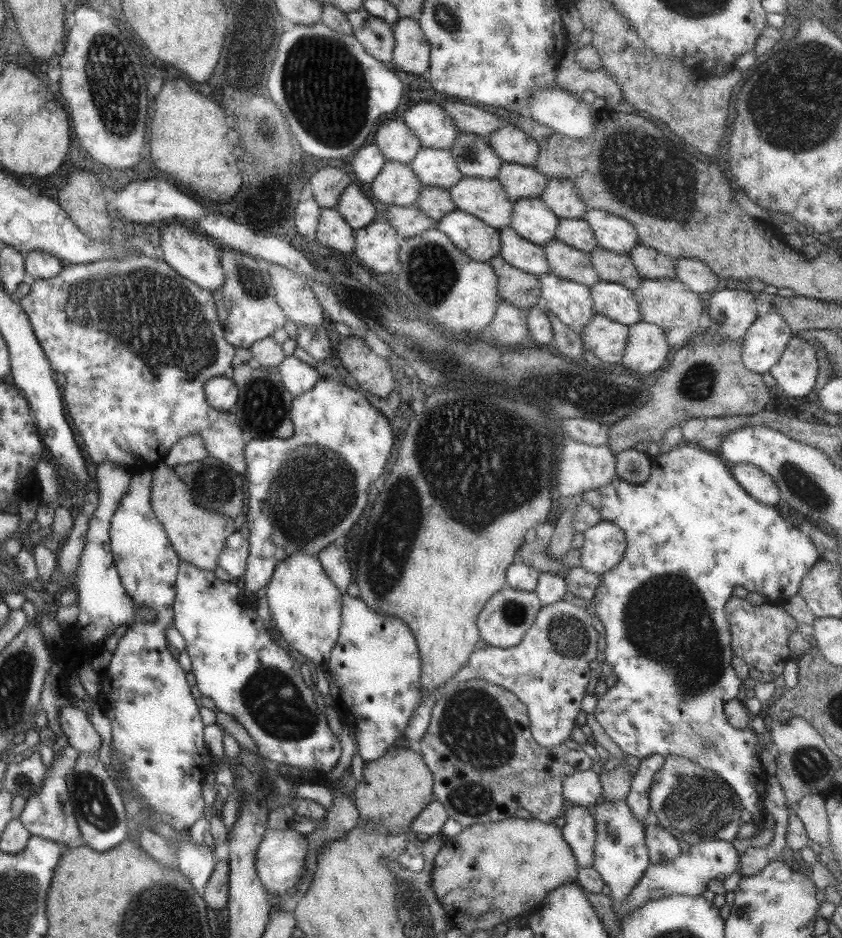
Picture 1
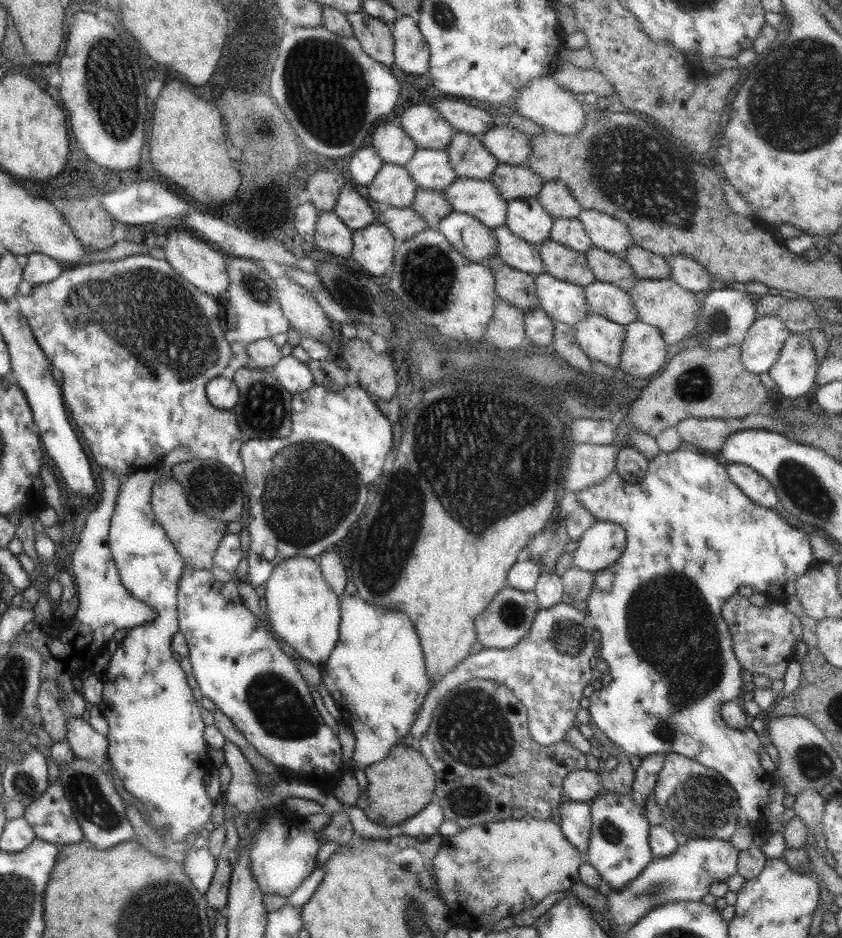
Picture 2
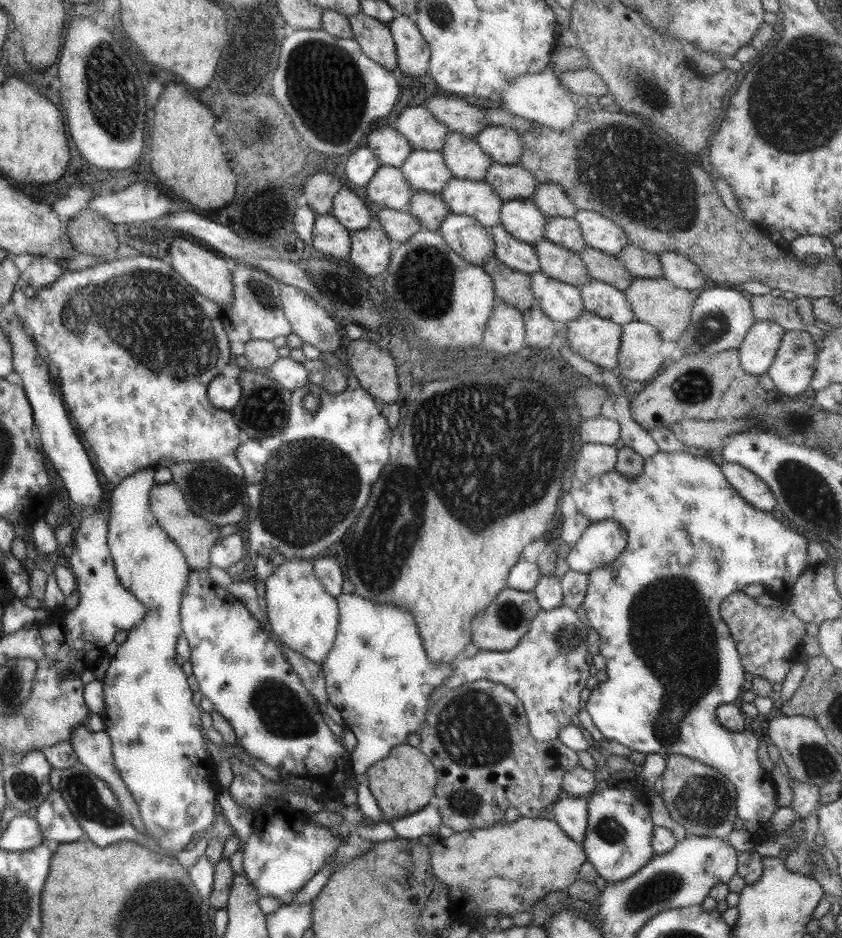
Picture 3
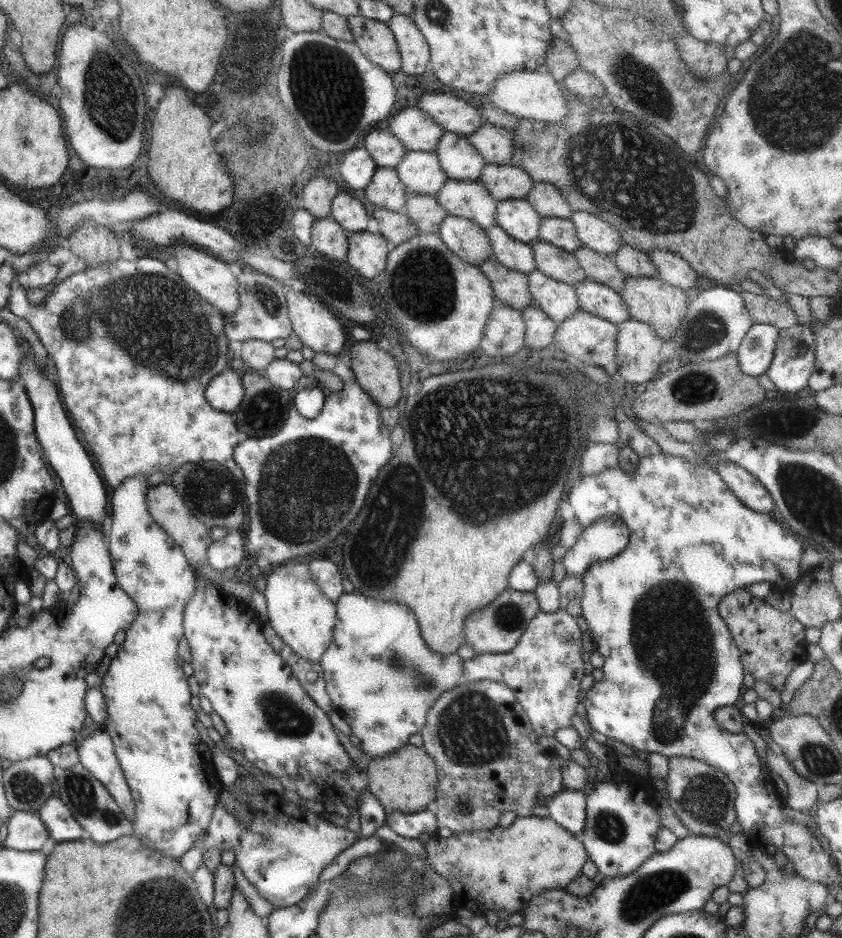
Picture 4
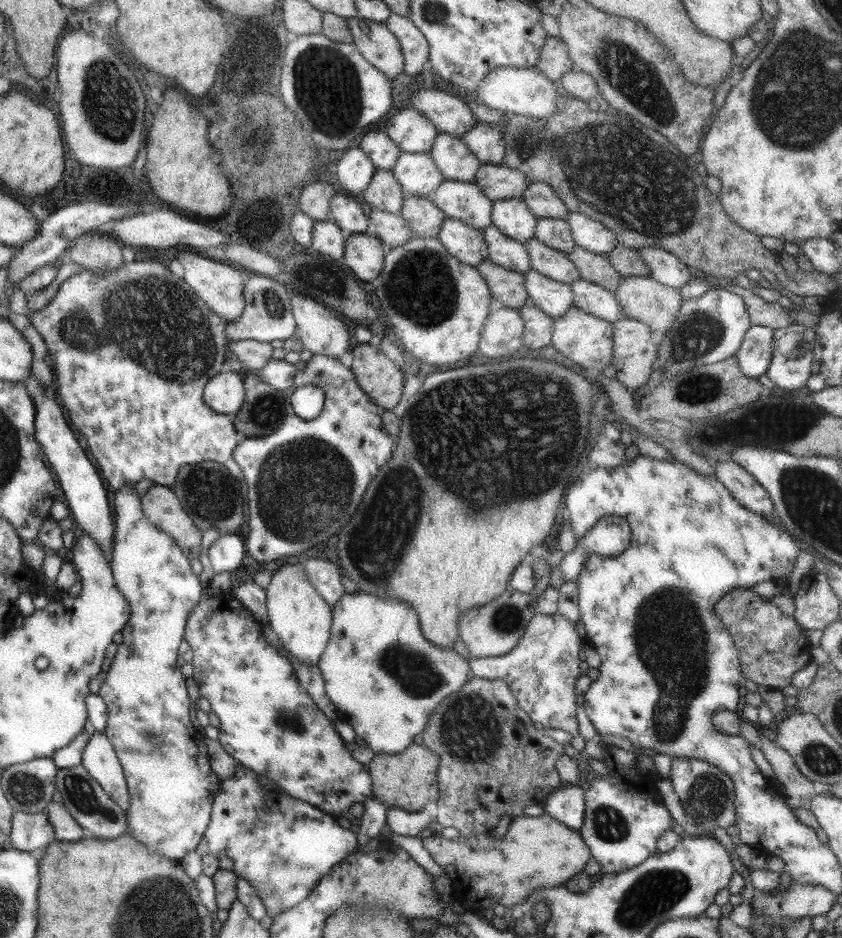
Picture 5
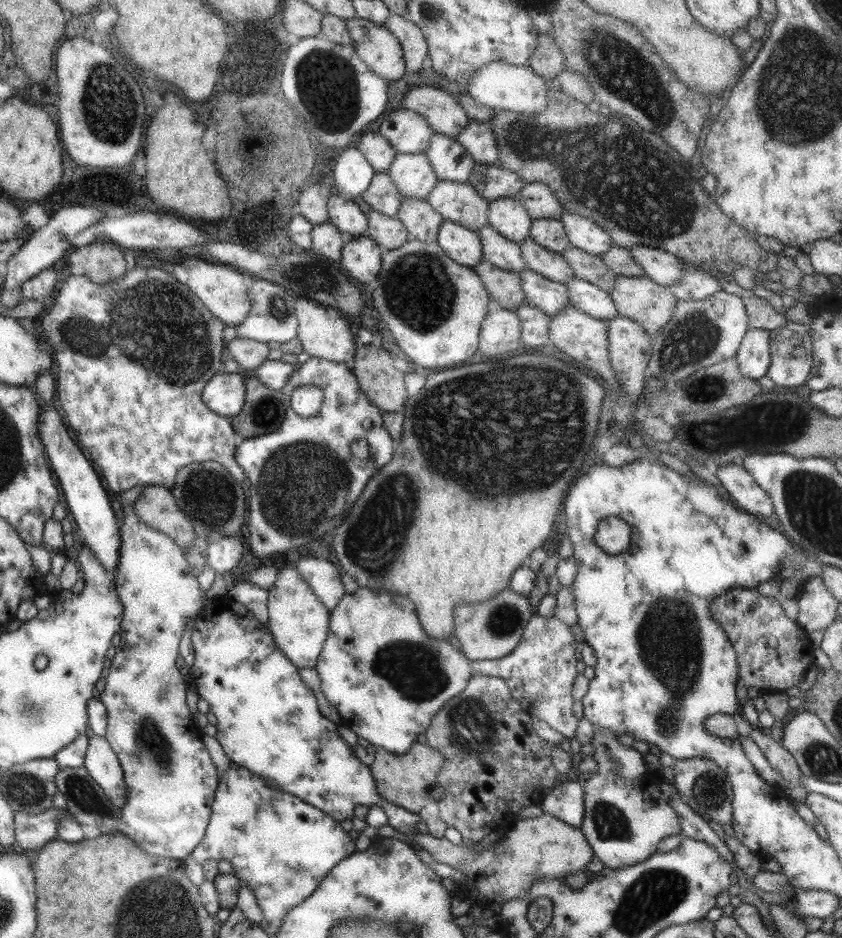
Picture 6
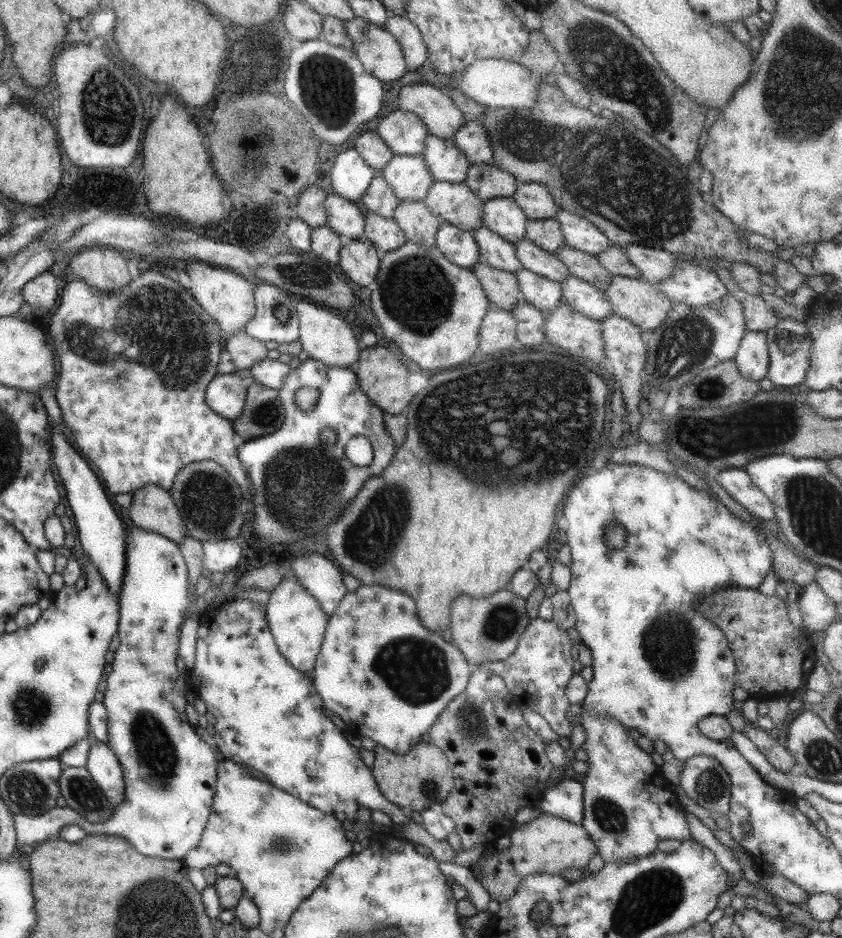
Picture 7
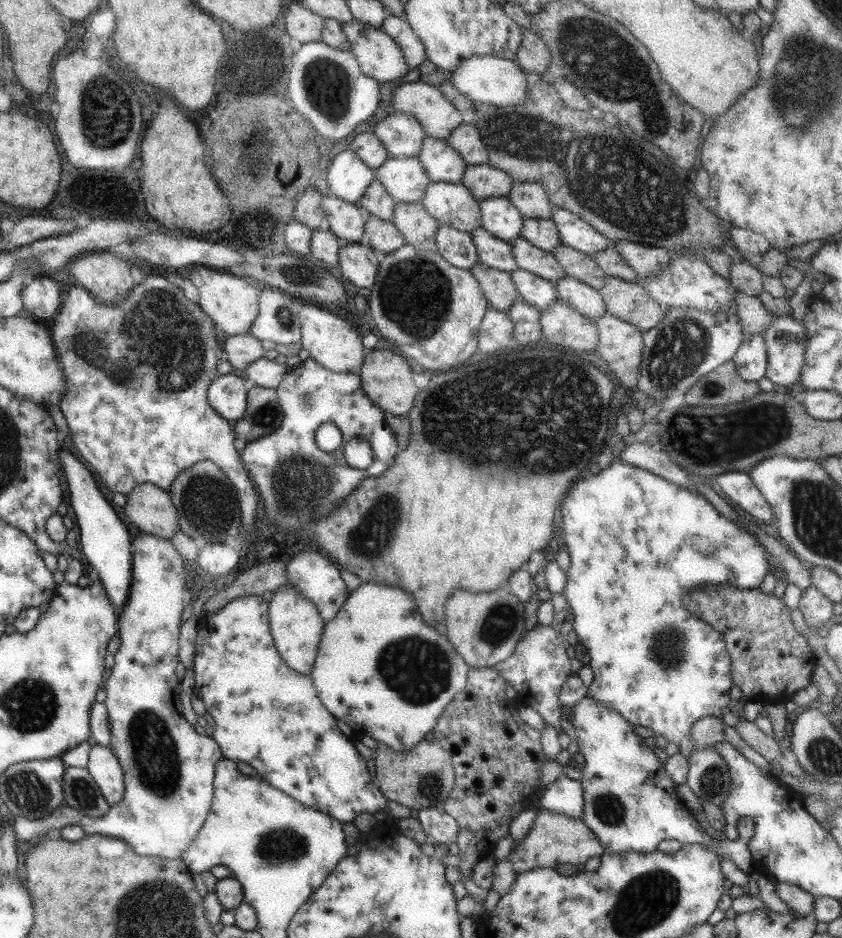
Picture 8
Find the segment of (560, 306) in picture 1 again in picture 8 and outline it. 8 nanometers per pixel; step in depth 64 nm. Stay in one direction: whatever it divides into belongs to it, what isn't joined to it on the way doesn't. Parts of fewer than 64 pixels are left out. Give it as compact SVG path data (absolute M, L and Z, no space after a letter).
M519 269L511 271L510 276L523 302L537 310L544 311L558 300L554 283Z

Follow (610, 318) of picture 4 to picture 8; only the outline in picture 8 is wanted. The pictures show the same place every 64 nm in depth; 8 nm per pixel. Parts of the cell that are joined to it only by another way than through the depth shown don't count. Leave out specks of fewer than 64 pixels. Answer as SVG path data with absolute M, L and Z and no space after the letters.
M571 276L559 278L554 284L557 288L557 299L565 302L569 308L575 309L575 312L579 312L585 318L594 321L597 317L607 314L607 308L595 288Z

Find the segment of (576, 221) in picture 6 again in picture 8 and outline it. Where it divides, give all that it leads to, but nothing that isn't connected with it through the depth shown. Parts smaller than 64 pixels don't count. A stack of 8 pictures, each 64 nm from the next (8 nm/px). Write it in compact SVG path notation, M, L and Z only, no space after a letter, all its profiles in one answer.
M553 207L550 220L559 234L560 245L576 252L592 256L606 250L611 241L567 210Z

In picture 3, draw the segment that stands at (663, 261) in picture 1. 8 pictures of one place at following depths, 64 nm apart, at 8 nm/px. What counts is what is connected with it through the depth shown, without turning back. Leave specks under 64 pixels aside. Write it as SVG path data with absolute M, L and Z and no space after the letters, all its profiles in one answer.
M630 244L623 248L615 258L633 278L656 279L663 276L663 268L660 267L655 254L644 252Z

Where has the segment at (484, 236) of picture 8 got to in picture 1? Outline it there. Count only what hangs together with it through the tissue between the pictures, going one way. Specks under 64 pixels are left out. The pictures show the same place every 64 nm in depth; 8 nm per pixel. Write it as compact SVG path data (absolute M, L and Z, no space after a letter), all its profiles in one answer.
M501 228L498 232L500 250L497 256L506 264L535 276L549 273L543 247L530 244L511 228Z

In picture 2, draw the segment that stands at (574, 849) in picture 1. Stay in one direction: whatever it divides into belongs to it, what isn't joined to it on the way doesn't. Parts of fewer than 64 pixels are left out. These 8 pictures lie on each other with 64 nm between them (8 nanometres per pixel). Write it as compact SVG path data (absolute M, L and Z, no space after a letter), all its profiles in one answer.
M564 799L558 812L559 828L563 836L579 851L581 862L587 862L587 845L591 837L590 805Z

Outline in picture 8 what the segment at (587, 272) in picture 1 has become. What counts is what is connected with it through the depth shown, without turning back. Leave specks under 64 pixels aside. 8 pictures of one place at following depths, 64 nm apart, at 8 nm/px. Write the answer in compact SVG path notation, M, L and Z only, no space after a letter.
M519 236L509 241L513 259L519 270L530 272L552 283L566 276L563 268L559 267L552 258L551 253L538 250L526 241Z

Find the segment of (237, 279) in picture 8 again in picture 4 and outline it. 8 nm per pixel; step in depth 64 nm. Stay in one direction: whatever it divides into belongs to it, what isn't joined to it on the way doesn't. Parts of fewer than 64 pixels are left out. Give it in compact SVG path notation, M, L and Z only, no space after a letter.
M175 245L173 248L173 257L177 262L177 274L181 280L199 296L207 304L211 304L213 308L226 319L228 315L233 314L239 308L239 297L237 297L237 277L231 273L228 264L214 257L208 256L206 253L197 251L188 245Z

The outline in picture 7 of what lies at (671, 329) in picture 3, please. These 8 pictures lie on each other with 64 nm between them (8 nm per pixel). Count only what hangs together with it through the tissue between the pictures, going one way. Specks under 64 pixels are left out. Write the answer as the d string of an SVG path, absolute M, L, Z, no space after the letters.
M613 276L609 287L603 290L613 315L620 316L638 327L643 333L650 333L661 325L667 317L667 311L671 309L673 303L667 296L663 296L657 285L649 284L640 278L627 278L623 276Z

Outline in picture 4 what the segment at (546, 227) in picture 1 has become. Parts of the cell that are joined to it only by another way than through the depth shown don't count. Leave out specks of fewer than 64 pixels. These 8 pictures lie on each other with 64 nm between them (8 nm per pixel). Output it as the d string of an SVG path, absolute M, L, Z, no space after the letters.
M525 199L497 201L495 225L524 244L539 238L540 218Z

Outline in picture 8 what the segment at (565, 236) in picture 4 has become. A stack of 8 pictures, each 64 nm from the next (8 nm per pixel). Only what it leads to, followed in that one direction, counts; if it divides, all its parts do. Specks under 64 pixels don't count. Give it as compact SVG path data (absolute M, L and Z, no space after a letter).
M523 218L520 230L519 237L545 253L552 253L560 245L559 234L550 219Z

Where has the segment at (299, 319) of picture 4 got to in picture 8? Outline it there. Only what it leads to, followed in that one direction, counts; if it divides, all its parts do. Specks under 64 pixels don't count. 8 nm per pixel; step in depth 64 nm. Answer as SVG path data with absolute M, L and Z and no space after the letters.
M303 303L301 308L299 308L298 317L300 318L301 346L303 349L307 350L309 357L311 357L317 364L320 364L327 370L331 370L331 372L349 373L361 366L365 348L361 345L361 337L357 336L347 319L341 320L341 318L326 311L324 306L314 303Z

